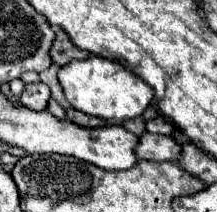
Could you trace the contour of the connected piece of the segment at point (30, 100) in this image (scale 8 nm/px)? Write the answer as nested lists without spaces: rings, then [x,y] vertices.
[[[45,83],[25,85],[25,91],[23,91],[23,95],[19,97],[19,101],[21,101],[25,107],[33,109],[33,111],[43,111],[43,109],[47,109],[49,99],[51,99],[51,91],[49,91],[49,87],[47,87]]]

